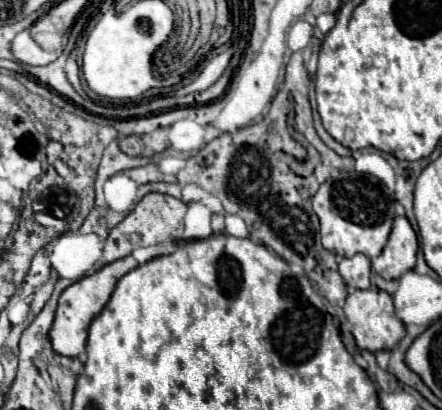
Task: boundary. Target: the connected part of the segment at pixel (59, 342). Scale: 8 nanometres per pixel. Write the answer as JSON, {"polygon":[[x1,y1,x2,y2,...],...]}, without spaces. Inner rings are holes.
{"polygon":[[127,255,123,259,117,259,101,269,97,269,93,275,87,275,75,283,71,283,59,297,59,307,57,307,57,315,55,315,55,323,51,327,51,343,53,343,53,349,59,353,59,355,67,355,67,357,77,357,85,351,85,343,87,343,87,335,89,335,89,325,91,321,103,311,105,303,109,301,111,293,113,293,113,287,115,283,125,275,129,273,131,269,135,269,139,263]]}

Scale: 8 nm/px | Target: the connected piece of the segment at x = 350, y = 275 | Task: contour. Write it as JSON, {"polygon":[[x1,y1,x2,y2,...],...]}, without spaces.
{"polygon":[[365,255,343,257,339,261,339,273,349,287,369,289,371,285,371,261]]}

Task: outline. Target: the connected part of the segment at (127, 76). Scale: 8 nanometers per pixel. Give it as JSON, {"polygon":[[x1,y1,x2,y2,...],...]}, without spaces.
{"polygon":[[139,1,123,13,109,9,95,29,89,33,83,51,83,77,91,91,99,97,133,101,153,88,168,88,178,84,181,77,158,79,153,76,151,59,155,49,167,41,173,31,173,13,163,1]]}

